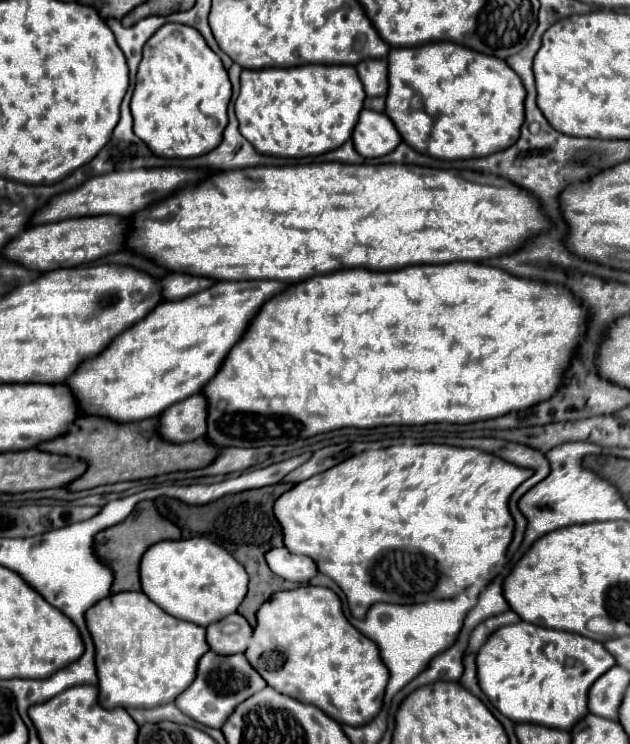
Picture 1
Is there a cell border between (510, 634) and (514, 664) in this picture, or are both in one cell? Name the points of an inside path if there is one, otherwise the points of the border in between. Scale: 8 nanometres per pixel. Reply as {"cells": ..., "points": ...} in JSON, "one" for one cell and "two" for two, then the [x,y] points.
{"cells":"one","points":[[513,649]]}

